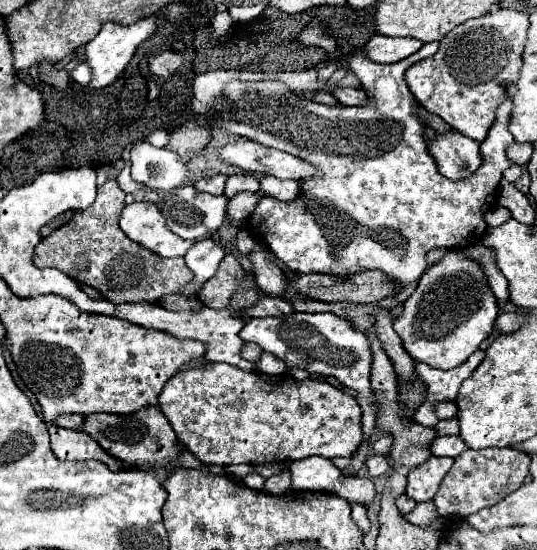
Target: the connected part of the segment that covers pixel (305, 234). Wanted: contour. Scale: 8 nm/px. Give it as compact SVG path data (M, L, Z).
M427 42L419 52L411 54L409 58L403 58L393 64L379 64L367 58L365 52L357 50L353 54L343 56L337 46L329 52L331 60L341 60L345 64L345 70L355 74L357 80L363 84L363 90L367 92L369 104L363 106L334 106L317 104L313 100L304 97L297 100L295 94L283 94L283 96L263 96L269 90L263 86L265 82L239 82L239 94L233 98L221 98L215 102L215 108L203 114L207 122L215 128L223 128L231 134L245 136L249 140L257 140L265 146L281 148L285 152L297 154L311 164L317 164L321 168L321 176L315 176L313 180L301 180L303 190L301 196L293 202L279 202L271 200L269 196L263 196L251 216L247 220L247 230L255 240L261 240L277 260L285 264L285 274L299 272L299 274L311 274L314 271L331 276L353 276L355 272L365 270L381 270L387 274L393 282L397 292L405 286L417 282L427 266L425 254L431 248L465 248L475 244L475 232L477 242L481 242L487 224L483 220L485 212L490 206L497 204L499 180L505 172L505 168L511 166L505 148L513 142L513 136L509 132L509 120L511 120L511 100L507 98L501 108L497 110L495 124L491 126L487 140L483 142L483 158L485 164L479 168L471 178L451 182L449 178L441 176L437 172L435 160L427 150L425 142L425 126L415 114L415 98L407 88L407 82L403 78L405 70L413 66L415 62L435 54L439 48L439 42Z

